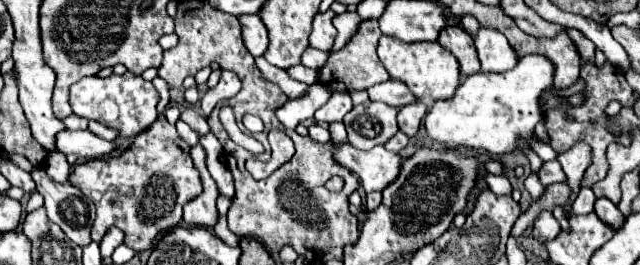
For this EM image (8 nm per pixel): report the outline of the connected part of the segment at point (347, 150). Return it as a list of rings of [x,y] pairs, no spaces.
[[[341,143],[335,145],[333,159],[361,179],[366,193],[383,191],[383,187],[387,187],[397,177],[397,171],[401,167],[401,157],[387,151],[383,145],[361,151],[349,143]]]

